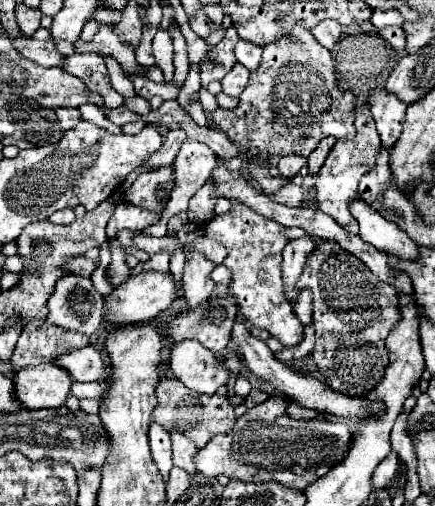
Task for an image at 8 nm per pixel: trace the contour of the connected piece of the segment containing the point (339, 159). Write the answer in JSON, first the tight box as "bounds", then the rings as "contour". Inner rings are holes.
{"bounds":[313,101,381,233],"contour":[[[367,101],[355,107],[355,129],[357,135],[353,141],[337,141],[331,153],[327,155],[323,167],[313,175],[313,187],[317,189],[317,207],[333,217],[345,231],[357,233],[359,227],[355,223],[355,217],[349,211],[349,205],[359,199],[359,179],[367,175],[375,167],[375,159],[381,149],[379,133],[375,131],[375,123],[371,119],[371,111]]]}

